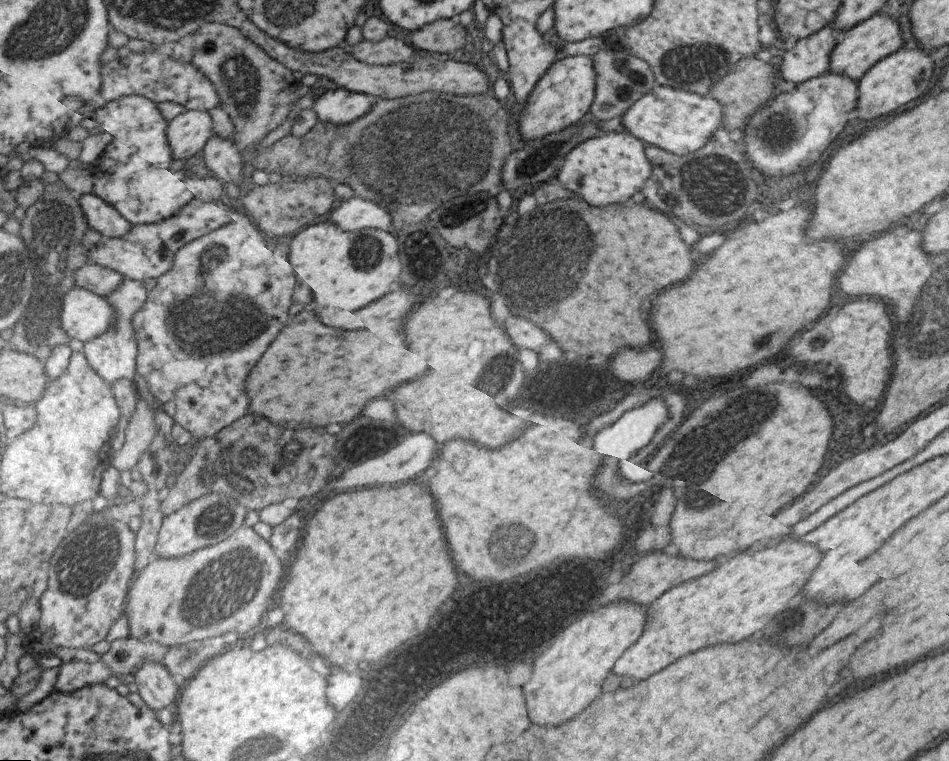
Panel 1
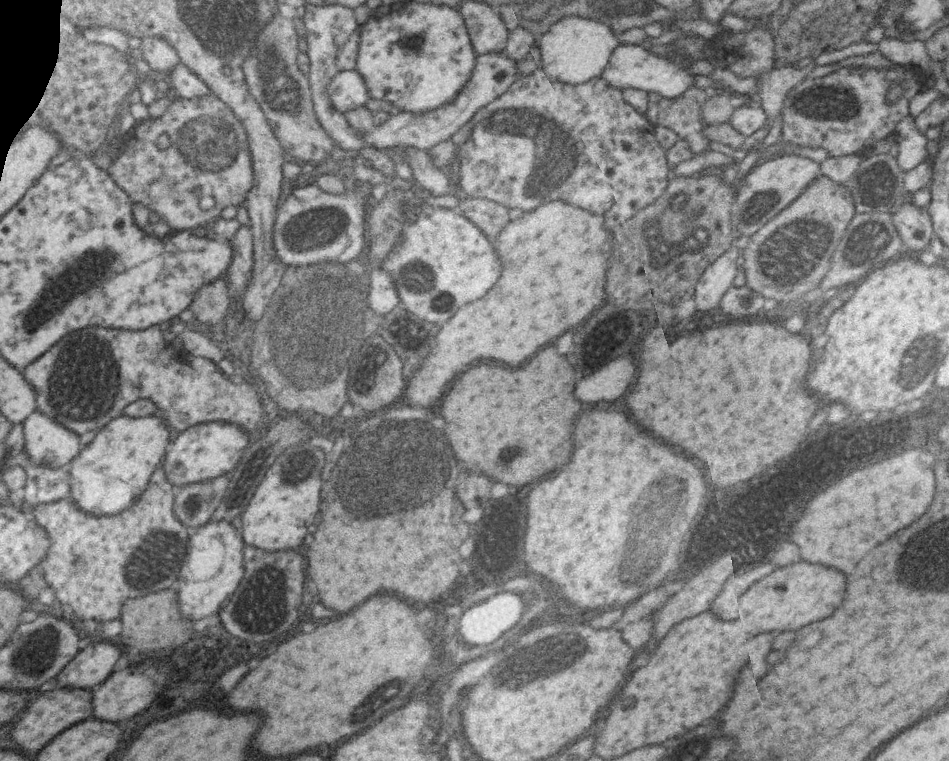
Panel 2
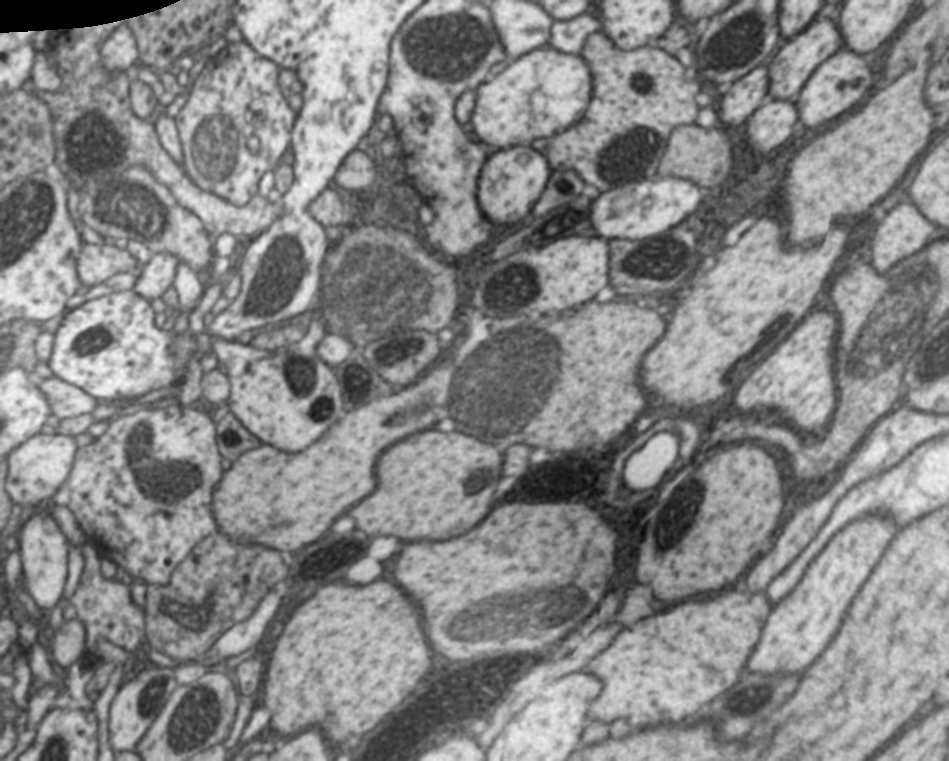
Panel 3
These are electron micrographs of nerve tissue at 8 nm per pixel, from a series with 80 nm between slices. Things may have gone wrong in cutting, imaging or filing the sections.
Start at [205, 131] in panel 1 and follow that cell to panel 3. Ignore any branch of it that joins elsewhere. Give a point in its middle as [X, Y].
[157, 277]

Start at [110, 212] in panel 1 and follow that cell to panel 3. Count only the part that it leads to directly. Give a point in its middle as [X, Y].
[71, 402]

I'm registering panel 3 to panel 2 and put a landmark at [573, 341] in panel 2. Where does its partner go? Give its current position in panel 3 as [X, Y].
[332, 535]

